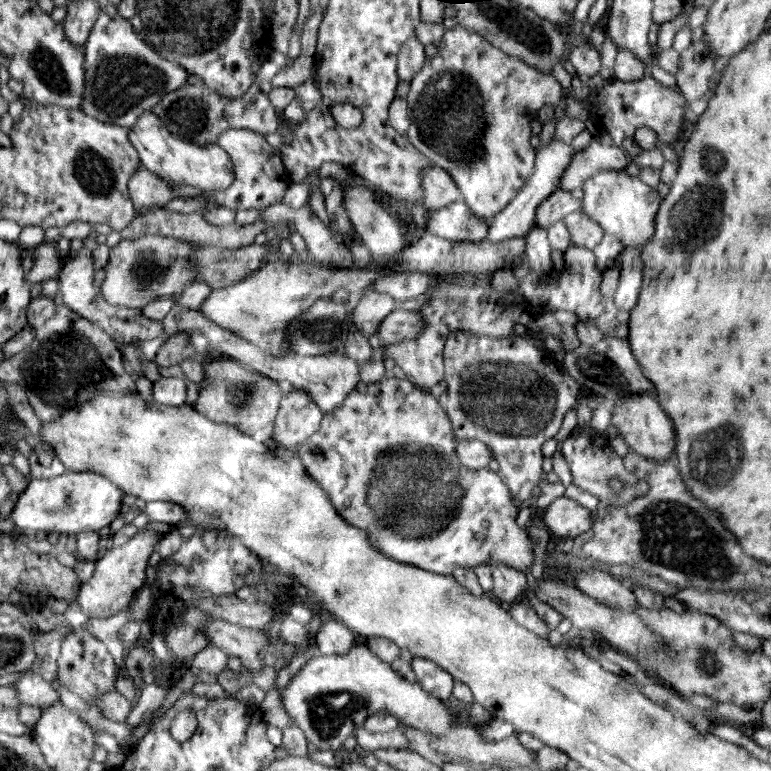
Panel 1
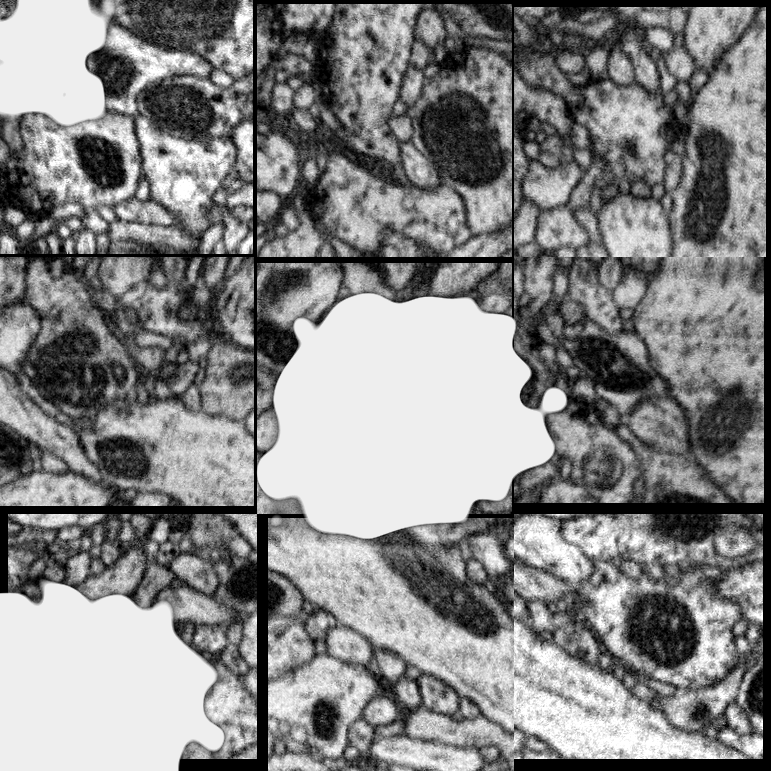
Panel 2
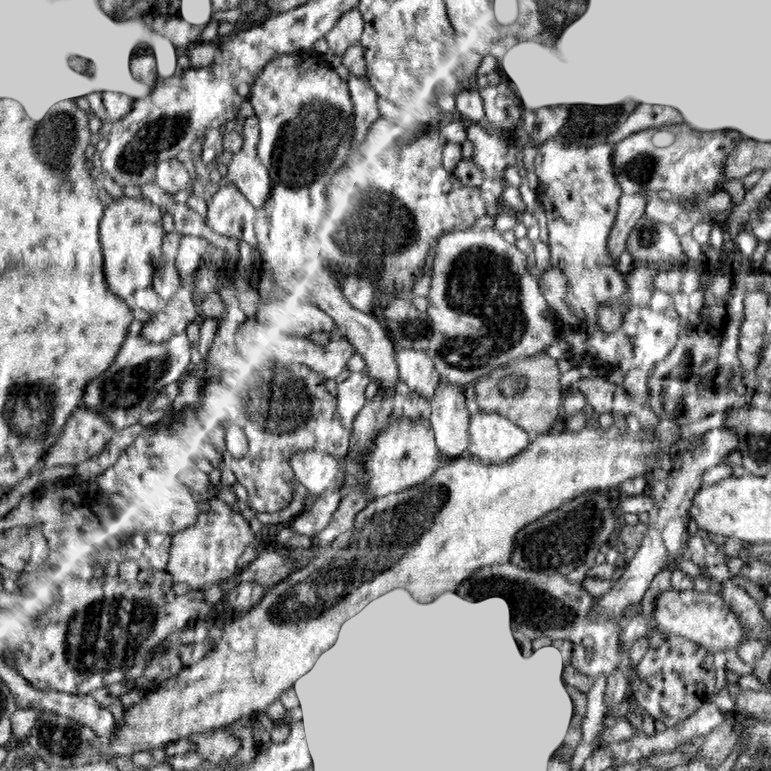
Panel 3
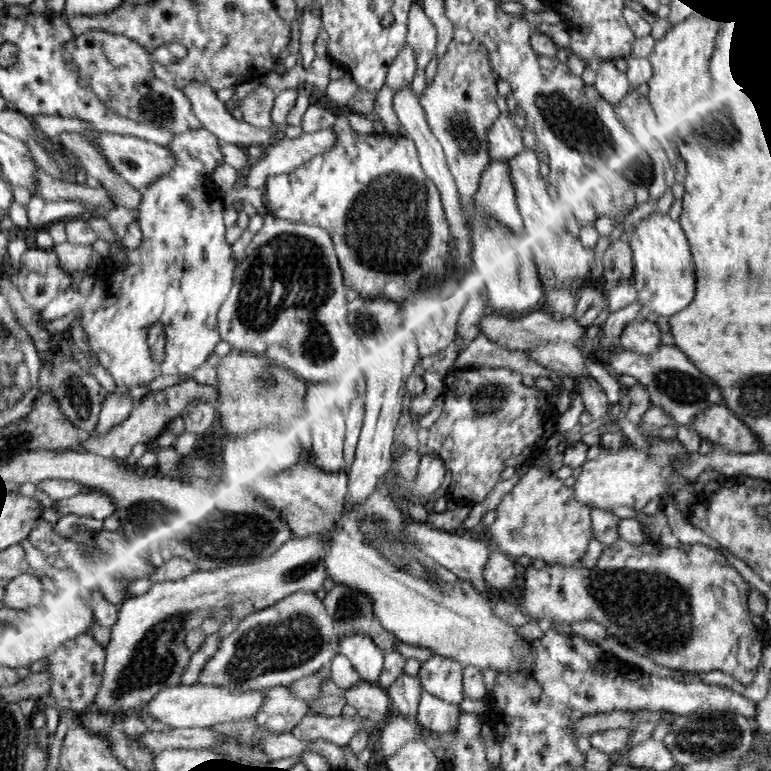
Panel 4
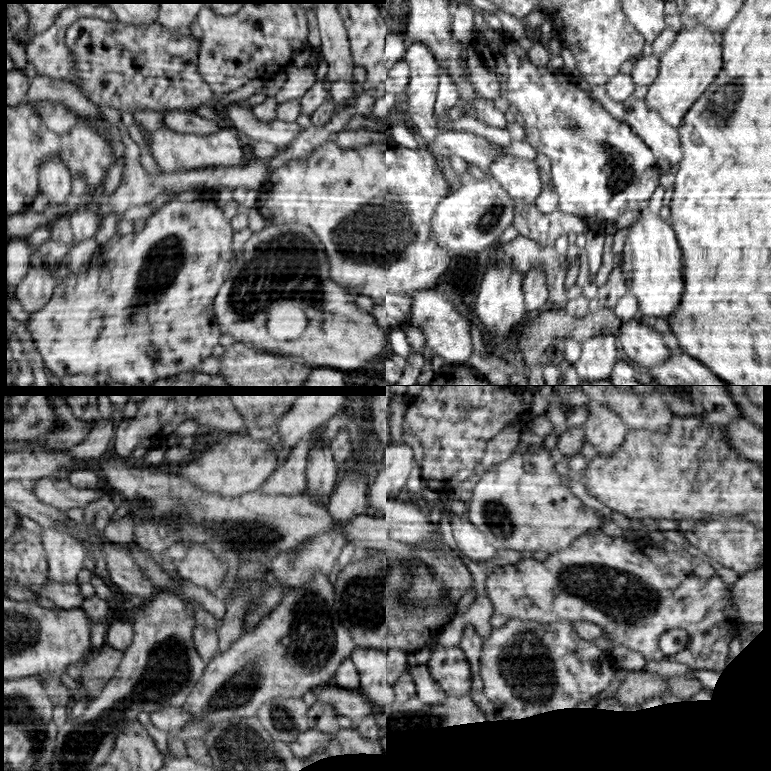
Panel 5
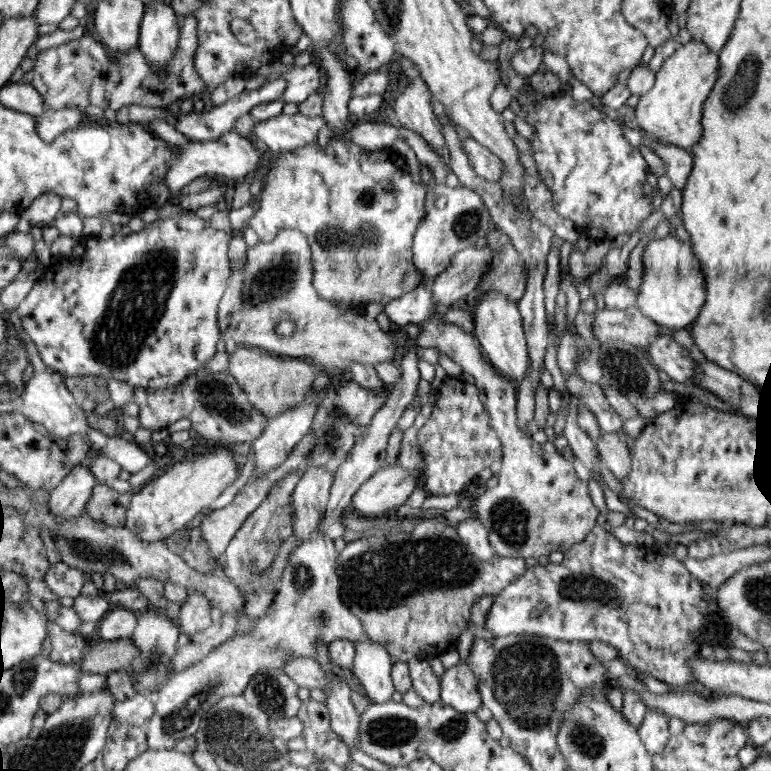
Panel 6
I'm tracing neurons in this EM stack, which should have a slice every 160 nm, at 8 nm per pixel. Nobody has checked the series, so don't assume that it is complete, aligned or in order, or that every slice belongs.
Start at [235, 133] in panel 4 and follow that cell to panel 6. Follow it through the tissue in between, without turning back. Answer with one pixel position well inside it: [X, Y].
[286, 133]

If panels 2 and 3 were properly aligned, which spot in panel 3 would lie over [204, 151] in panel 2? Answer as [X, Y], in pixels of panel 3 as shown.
[563, 163]

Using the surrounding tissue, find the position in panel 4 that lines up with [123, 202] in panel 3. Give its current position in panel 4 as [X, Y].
[656, 205]

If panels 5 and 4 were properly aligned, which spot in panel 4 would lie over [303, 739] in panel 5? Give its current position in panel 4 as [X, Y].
[294, 722]

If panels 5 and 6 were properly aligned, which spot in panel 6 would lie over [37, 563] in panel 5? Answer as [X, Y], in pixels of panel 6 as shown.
[35, 552]

